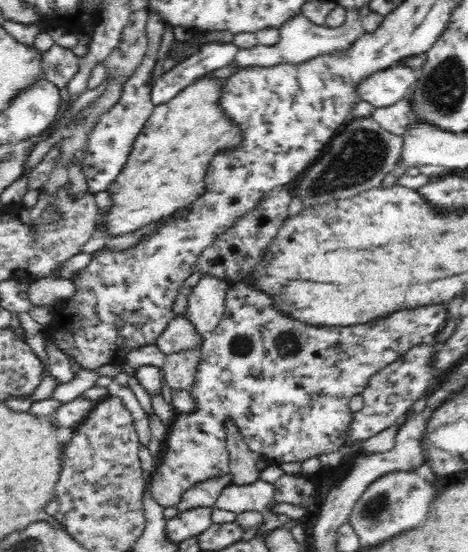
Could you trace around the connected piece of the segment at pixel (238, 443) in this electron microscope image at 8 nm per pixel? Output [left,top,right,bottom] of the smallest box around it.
[225,419,260,486]

